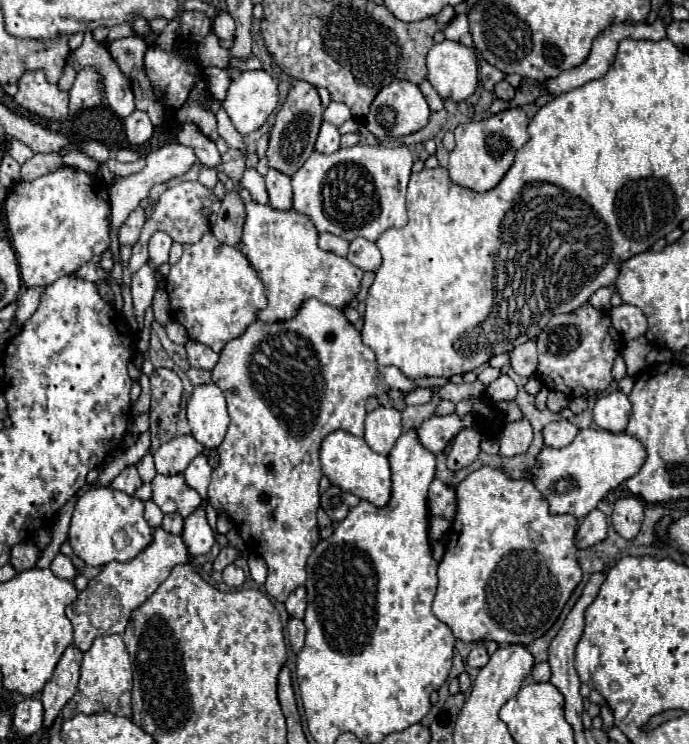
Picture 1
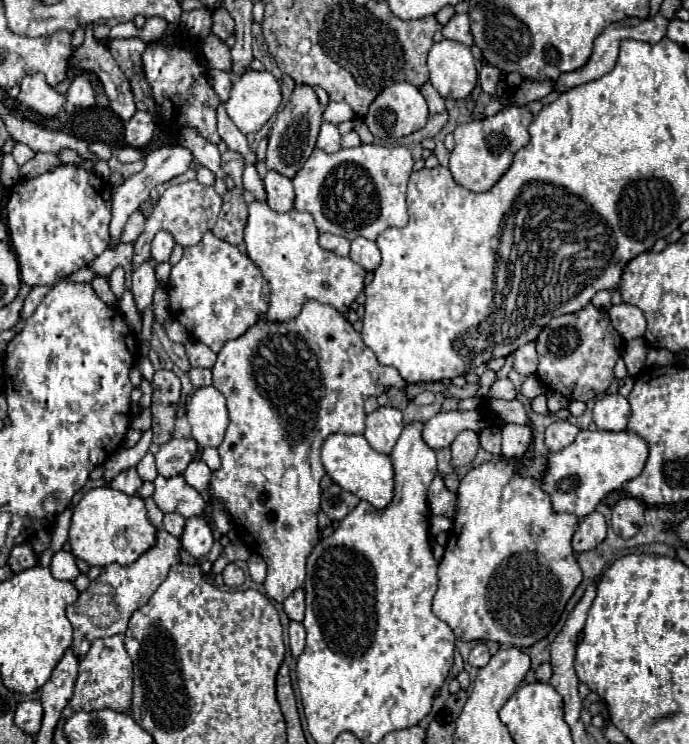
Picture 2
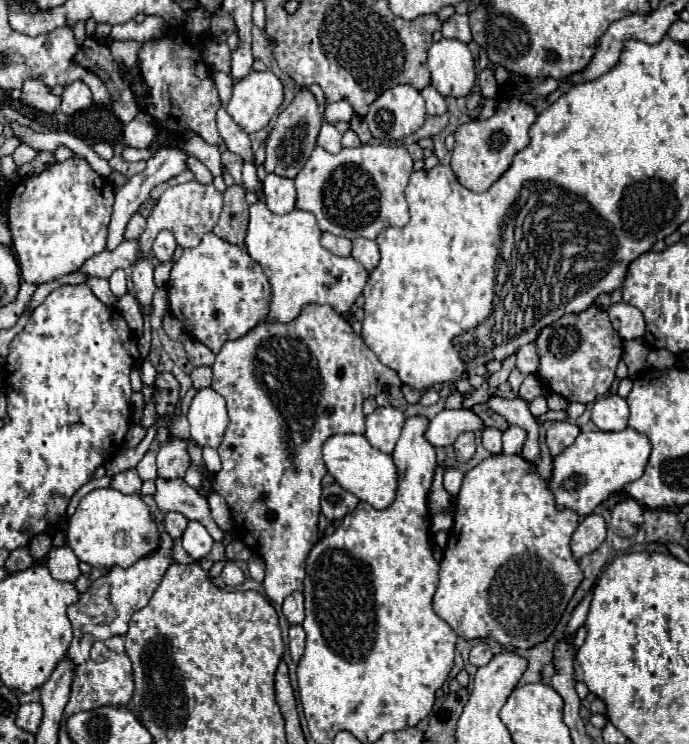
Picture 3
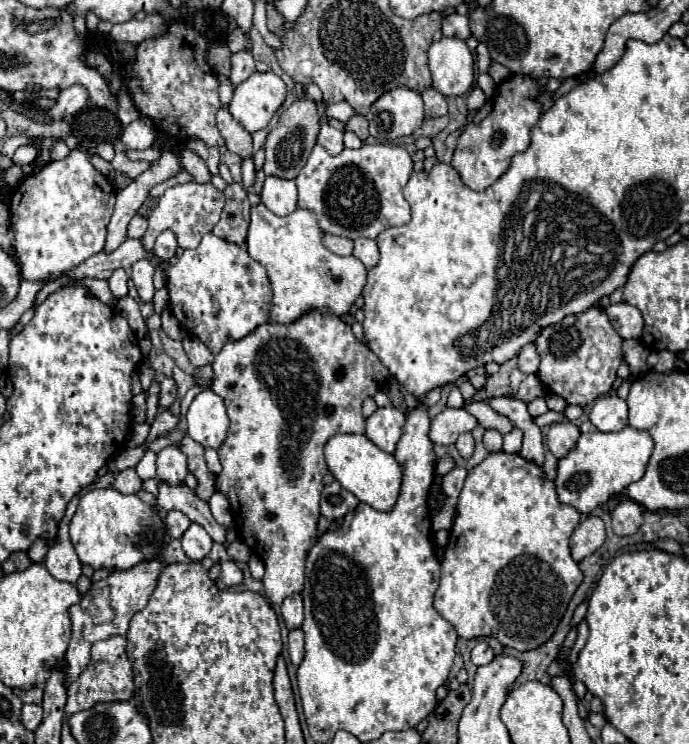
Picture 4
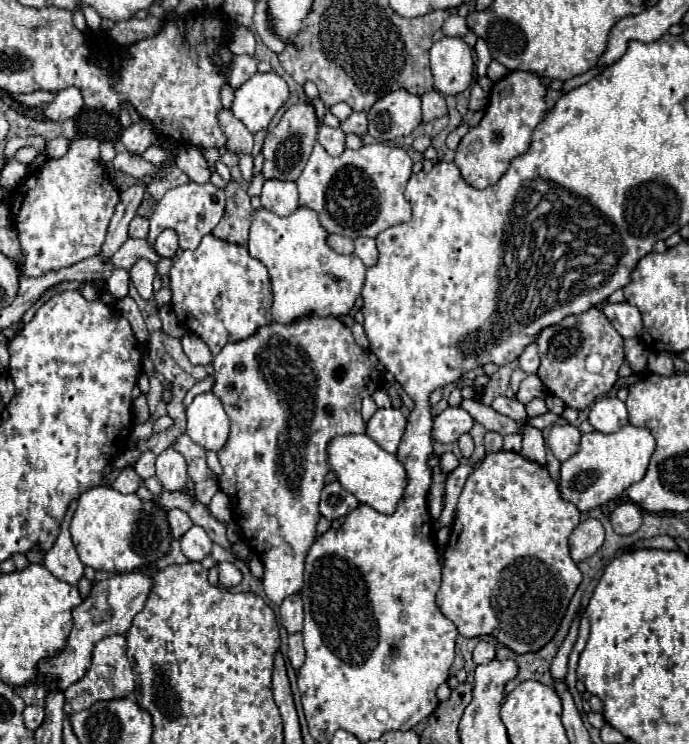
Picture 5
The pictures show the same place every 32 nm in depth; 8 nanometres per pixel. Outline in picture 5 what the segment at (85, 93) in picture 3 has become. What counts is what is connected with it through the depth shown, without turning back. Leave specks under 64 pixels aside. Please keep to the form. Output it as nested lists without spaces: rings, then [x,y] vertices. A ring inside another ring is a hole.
[[[66,88],[60,90],[50,104],[44,106],[44,116],[50,122],[64,122],[68,118],[74,118],[82,108],[82,94],[78,88]]]

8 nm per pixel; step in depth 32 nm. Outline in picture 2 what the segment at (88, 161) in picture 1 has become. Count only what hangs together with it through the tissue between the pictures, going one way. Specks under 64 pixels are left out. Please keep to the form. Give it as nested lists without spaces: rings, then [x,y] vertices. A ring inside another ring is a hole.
[[[62,148],[60,152],[58,152],[58,158],[62,160],[62,162],[72,162],[72,164],[82,164],[82,166],[86,166],[88,170],[92,170],[92,164],[88,162],[88,160],[84,160],[84,158],[80,158],[74,150],[68,150],[68,148]]]

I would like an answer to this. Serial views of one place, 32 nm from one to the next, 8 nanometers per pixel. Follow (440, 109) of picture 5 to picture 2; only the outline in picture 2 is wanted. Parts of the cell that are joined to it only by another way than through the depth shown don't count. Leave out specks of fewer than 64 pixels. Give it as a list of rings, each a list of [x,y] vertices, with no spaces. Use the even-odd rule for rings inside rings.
[[[424,84],[424,86],[420,88],[420,92],[422,92],[422,96],[424,96],[426,104],[428,104],[430,114],[442,114],[442,112],[446,112],[444,98],[436,92],[436,88],[432,88],[432,84]]]

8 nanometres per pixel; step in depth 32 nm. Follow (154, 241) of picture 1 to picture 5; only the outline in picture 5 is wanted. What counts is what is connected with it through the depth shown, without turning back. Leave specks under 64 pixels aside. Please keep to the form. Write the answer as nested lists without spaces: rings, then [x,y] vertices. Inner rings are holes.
[[[164,230],[156,242],[154,242],[154,250],[162,256],[162,258],[174,258],[176,250],[178,250],[178,236],[172,230]]]

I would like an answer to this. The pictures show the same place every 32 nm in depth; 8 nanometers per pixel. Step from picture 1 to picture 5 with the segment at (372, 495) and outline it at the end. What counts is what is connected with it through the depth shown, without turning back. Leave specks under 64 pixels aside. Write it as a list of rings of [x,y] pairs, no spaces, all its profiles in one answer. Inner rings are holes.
[[[350,434],[350,436],[338,436],[330,442],[328,458],[332,470],[338,476],[338,482],[348,492],[352,492],[360,502],[372,506],[382,514],[396,512],[396,506],[404,496],[408,476],[404,466],[394,454],[388,454],[384,448],[380,448],[368,434]]]

